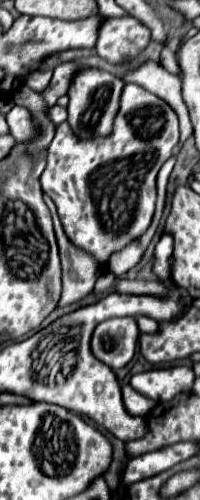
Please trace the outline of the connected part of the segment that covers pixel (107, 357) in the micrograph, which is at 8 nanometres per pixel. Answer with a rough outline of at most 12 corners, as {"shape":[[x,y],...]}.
{"shape":[[132,318],[96,326],[92,352],[112,370],[126,366],[136,348]]}

